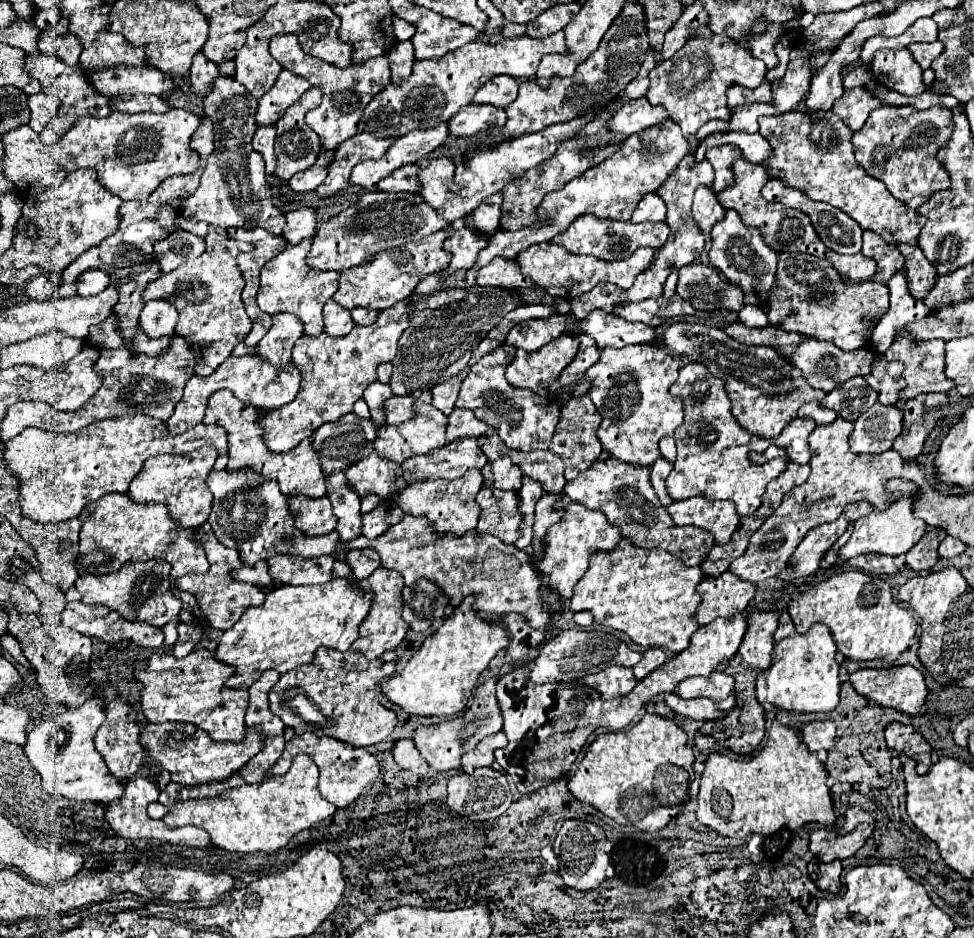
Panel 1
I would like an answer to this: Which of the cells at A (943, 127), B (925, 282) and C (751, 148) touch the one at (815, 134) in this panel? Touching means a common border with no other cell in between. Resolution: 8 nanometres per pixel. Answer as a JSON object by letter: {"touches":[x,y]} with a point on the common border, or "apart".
{"A":{"touches":[876,177]},"B":{"touches":[907,243]},"C":{"touches":[771,147]}}

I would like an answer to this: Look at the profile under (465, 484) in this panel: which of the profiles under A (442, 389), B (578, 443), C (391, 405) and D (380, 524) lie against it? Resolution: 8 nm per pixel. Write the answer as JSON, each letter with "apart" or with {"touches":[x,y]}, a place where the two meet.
{"A":"apart","B":"apart","C":"apart","D":{"touches":[398,505]}}

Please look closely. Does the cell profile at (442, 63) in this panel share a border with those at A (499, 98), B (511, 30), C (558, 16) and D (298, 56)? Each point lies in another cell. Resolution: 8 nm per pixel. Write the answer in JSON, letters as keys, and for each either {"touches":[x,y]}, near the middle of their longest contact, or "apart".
{"A":{"touches":[492,77]},"B":{"touches":[514,37]},"C":{"touches":[545,36]},"D":{"touches":[361,117]}}

